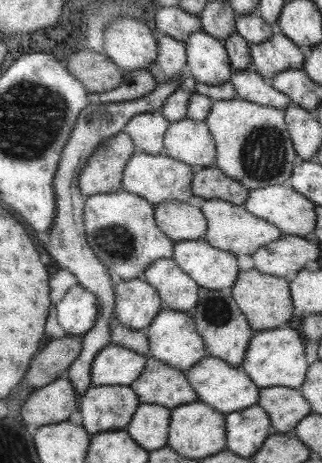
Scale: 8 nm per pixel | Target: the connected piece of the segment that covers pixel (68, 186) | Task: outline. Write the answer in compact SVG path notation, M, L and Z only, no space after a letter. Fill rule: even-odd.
M175 77L175 79L167 79L167 81L157 83L153 91L138 99L126 100L122 103L89 103L79 114L74 128L71 130L70 136L63 146L63 150L61 150L59 162L57 162L56 172L51 183L53 195L55 195L55 216L53 216L53 220L51 220L51 228L44 234L45 240L47 240L45 250L51 254L51 258L53 258L61 268L65 268L65 270L73 273L79 285L95 296L98 310L95 324L82 335L81 352L79 352L77 358L75 358L67 368L67 378L69 382L71 382L73 389L75 389L75 392L77 392L77 399L79 399L79 396L81 396L87 388L92 386L89 374L95 354L101 351L101 348L111 343L109 320L114 316L115 306L115 293L114 288L111 287L109 274L107 274L108 270L106 266L103 266L103 264L97 260L97 256L95 256L95 253L93 253L91 248L87 245L83 224L83 207L86 197L81 194L79 190L79 172L83 169L85 161L91 156L95 146L100 144L103 140L114 136L114 134L117 134L119 131L122 131L125 124L127 124L133 116L160 111L165 99L171 92L175 92L175 88L179 86L180 79L179 77Z

